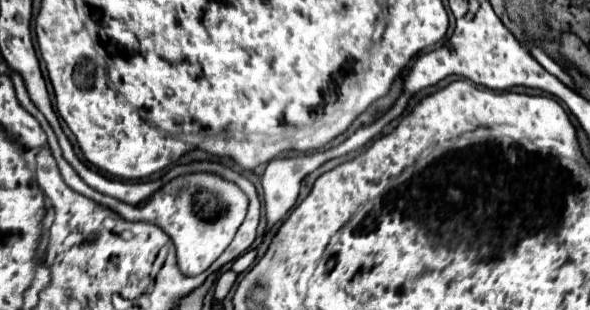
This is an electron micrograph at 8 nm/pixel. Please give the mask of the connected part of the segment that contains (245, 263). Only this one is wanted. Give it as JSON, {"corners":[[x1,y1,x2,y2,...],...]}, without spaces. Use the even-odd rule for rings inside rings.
{"corners":[[255,247,255,249,249,249,249,251,243,253,239,259,235,259,235,263,233,263,231,269,233,269,235,273,243,273,243,271,255,261,255,257,257,257,257,247]]}

